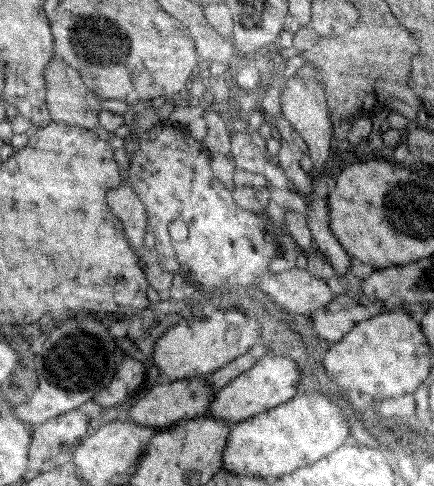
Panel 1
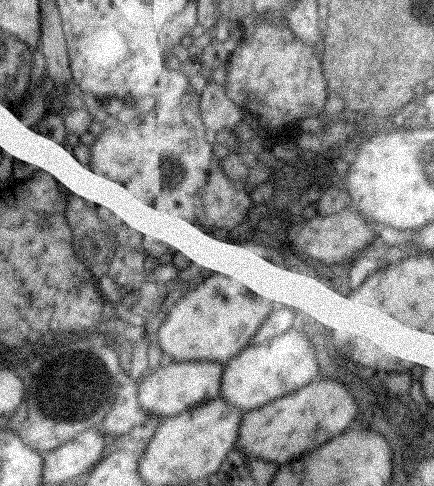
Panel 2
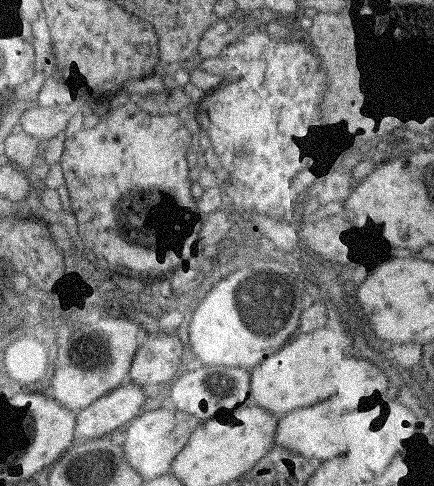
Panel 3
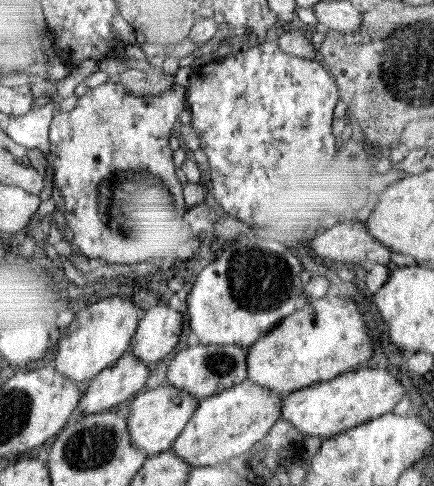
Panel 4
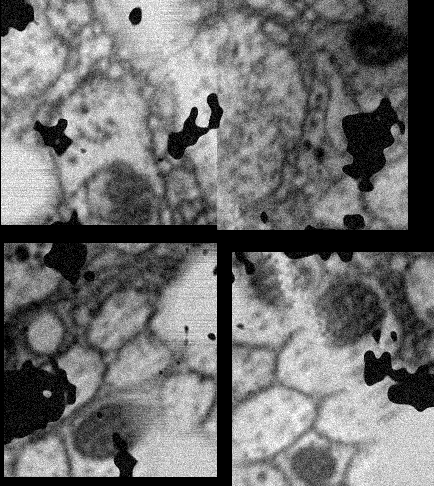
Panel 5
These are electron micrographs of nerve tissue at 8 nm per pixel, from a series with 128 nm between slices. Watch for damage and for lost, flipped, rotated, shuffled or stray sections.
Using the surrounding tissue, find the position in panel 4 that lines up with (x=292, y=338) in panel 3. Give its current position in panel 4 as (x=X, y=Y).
(x=286, y=322)

